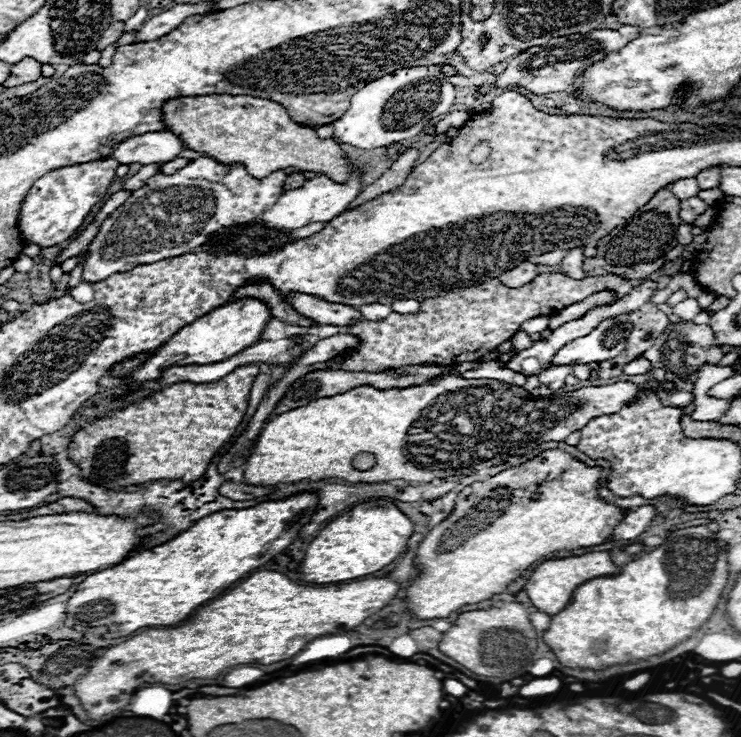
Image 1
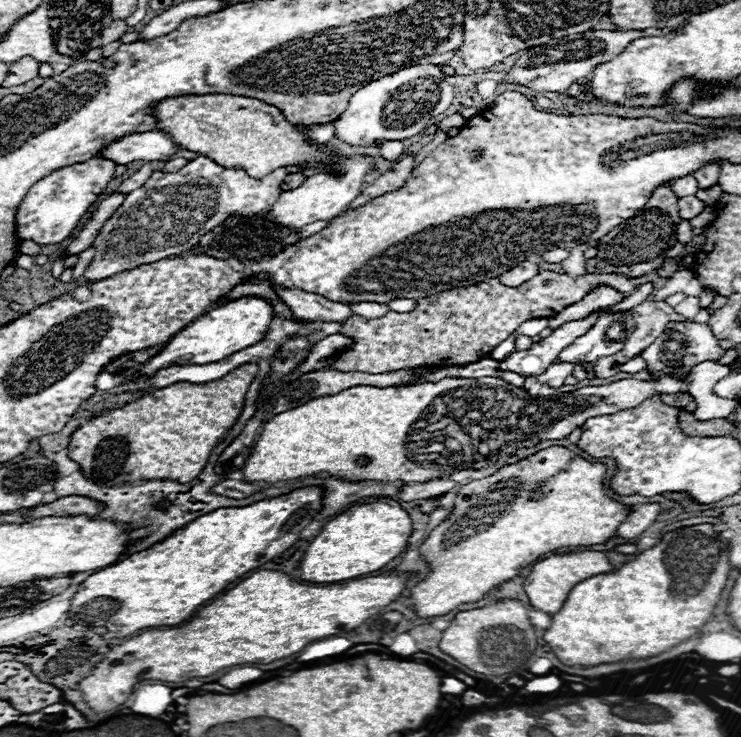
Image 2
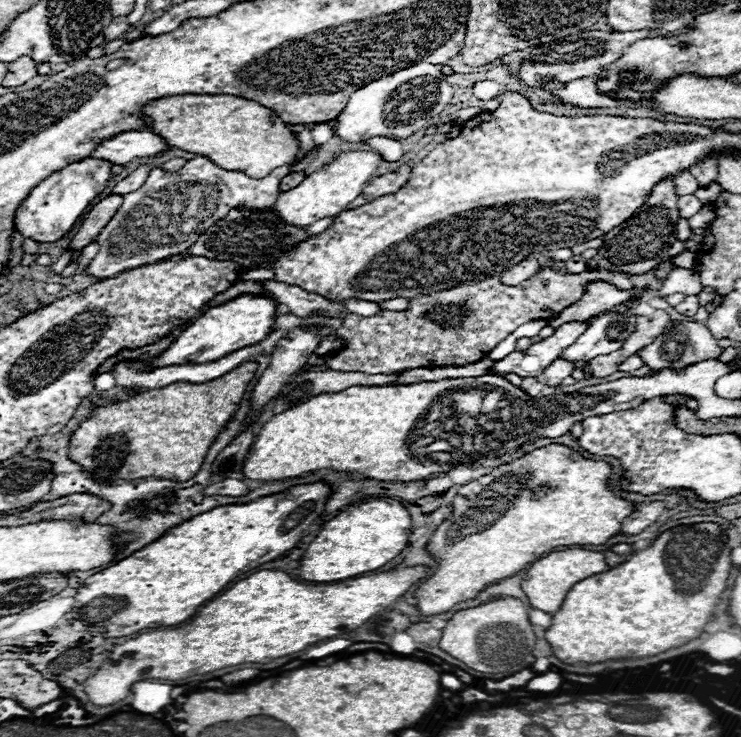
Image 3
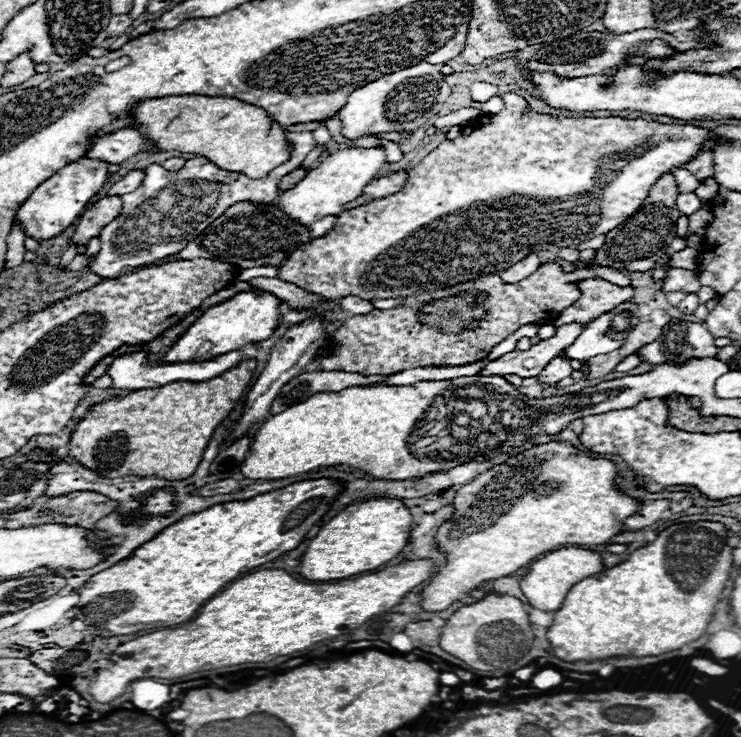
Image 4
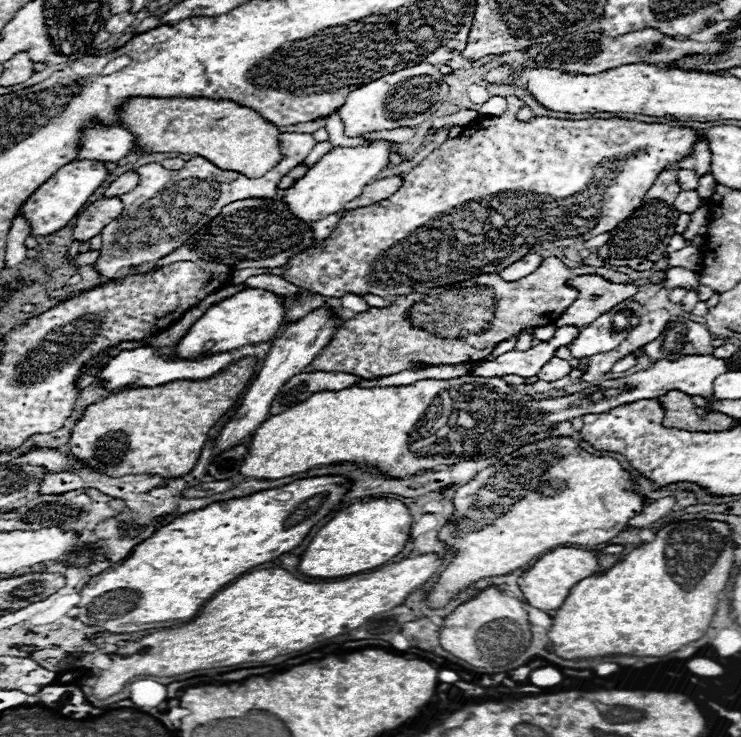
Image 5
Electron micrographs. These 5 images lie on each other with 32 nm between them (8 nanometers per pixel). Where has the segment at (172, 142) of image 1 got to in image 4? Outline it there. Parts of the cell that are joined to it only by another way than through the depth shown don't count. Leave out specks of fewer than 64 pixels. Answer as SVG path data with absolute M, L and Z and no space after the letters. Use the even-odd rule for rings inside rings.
M124 128L124 130L104 134L104 136L94 136L90 140L90 148L84 154L84 158L120 164L122 160L142 154L142 152L154 152L154 150L150 148L150 144L144 140L142 134L130 128Z

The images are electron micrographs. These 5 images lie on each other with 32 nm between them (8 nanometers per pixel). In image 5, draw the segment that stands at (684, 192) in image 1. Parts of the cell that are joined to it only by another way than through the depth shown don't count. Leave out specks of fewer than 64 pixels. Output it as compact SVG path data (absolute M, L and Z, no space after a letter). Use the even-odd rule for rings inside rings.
M678 170L678 184L682 190L698 188L698 174L692 170Z

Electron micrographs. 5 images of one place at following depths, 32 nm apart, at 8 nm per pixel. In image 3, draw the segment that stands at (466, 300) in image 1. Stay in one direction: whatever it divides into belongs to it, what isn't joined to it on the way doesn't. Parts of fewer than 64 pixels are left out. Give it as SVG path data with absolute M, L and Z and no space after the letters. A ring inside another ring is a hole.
M540 268L532 278L524 280L518 286L506 286L500 282L498 276L492 278L484 278L478 282L470 282L464 286L456 286L452 290L444 290L444 292L436 292L436 294L428 294L428 296L420 296L410 302L408 310L384 310L378 312L376 316L348 316L342 326L336 330L336 336L342 338L346 344L342 348L338 348L336 352L332 352L328 358L324 358L324 368L328 370L336 370L343 372L364 372L364 374L394 374L394 372L402 372L402 370L410 370L410 368L420 368L420 366L464 366L464 364L472 364L478 362L482 358L486 358L486 354L498 344L502 342L508 334L512 334L520 324L524 322L532 322L532 320L546 320L550 322L552 318L556 318L556 314L560 314L564 308L568 308L572 302L578 302L584 294L584 282L588 280L604 280L614 284L620 290L632 290L632 282L629 275L615 271L607 270L584 270L579 274L562 274L556 268ZM436 304L450 304L456 306L456 314L460 316L460 324L456 328L444 328L438 322L426 318L426 310L434 308Z

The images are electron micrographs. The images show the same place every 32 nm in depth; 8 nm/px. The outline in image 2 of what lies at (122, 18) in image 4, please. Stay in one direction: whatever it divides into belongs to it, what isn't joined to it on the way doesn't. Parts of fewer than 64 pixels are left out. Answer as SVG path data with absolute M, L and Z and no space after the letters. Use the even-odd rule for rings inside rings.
M114 20L104 32L102 32L102 46L108 42L114 42L118 38L122 38L128 32L128 24L126 20Z

